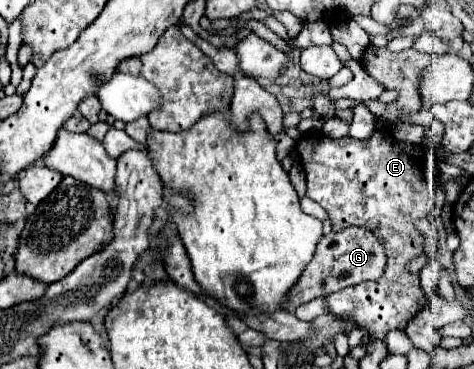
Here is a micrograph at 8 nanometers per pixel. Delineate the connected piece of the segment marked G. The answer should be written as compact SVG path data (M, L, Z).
M349 227L345 231L331 231L329 235L323 235L323 239L317 243L317 251L315 251L311 263L305 267L305 271L301 273L297 283L287 293L285 307L289 311L293 311L299 305L309 303L317 297L327 297L345 287L377 279L377 277L381 277L383 269L385 269L385 251L369 229Z

